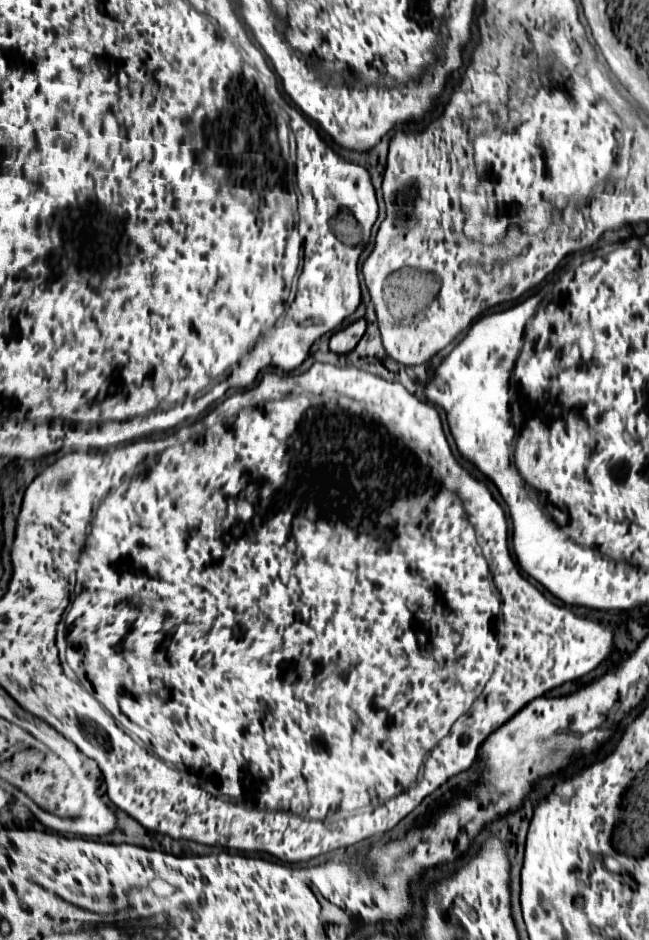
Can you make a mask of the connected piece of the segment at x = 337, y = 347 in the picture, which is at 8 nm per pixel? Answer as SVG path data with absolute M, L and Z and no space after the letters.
M356 320L354 324L334 332L330 338L330 350L338 352L338 354L350 352L360 342L364 330L366 330L366 320Z

